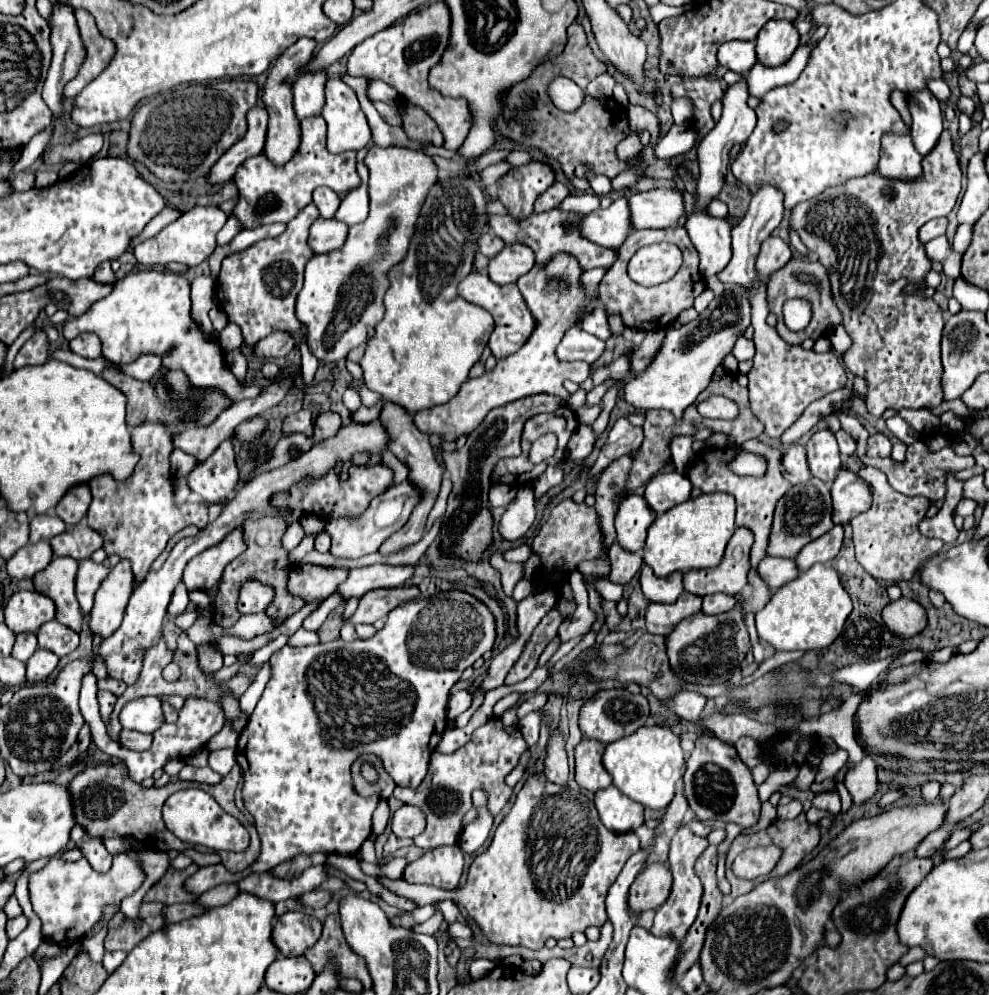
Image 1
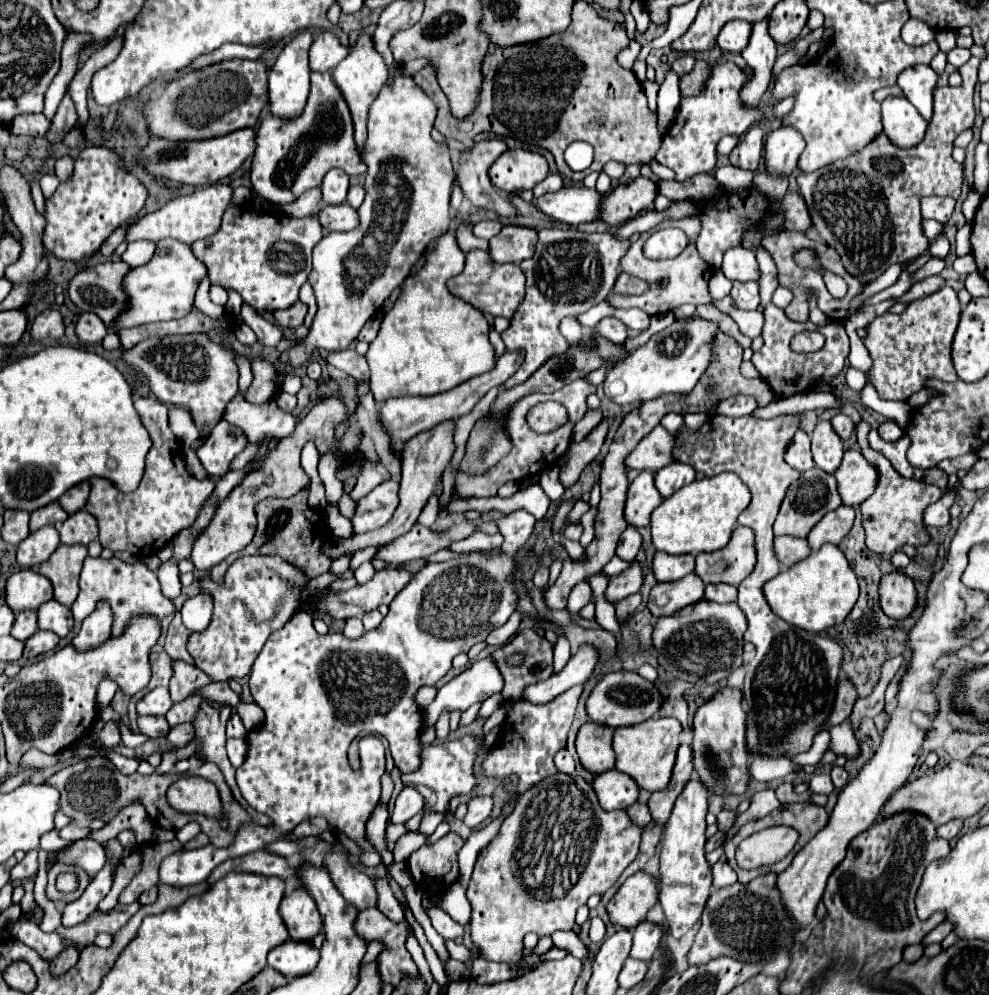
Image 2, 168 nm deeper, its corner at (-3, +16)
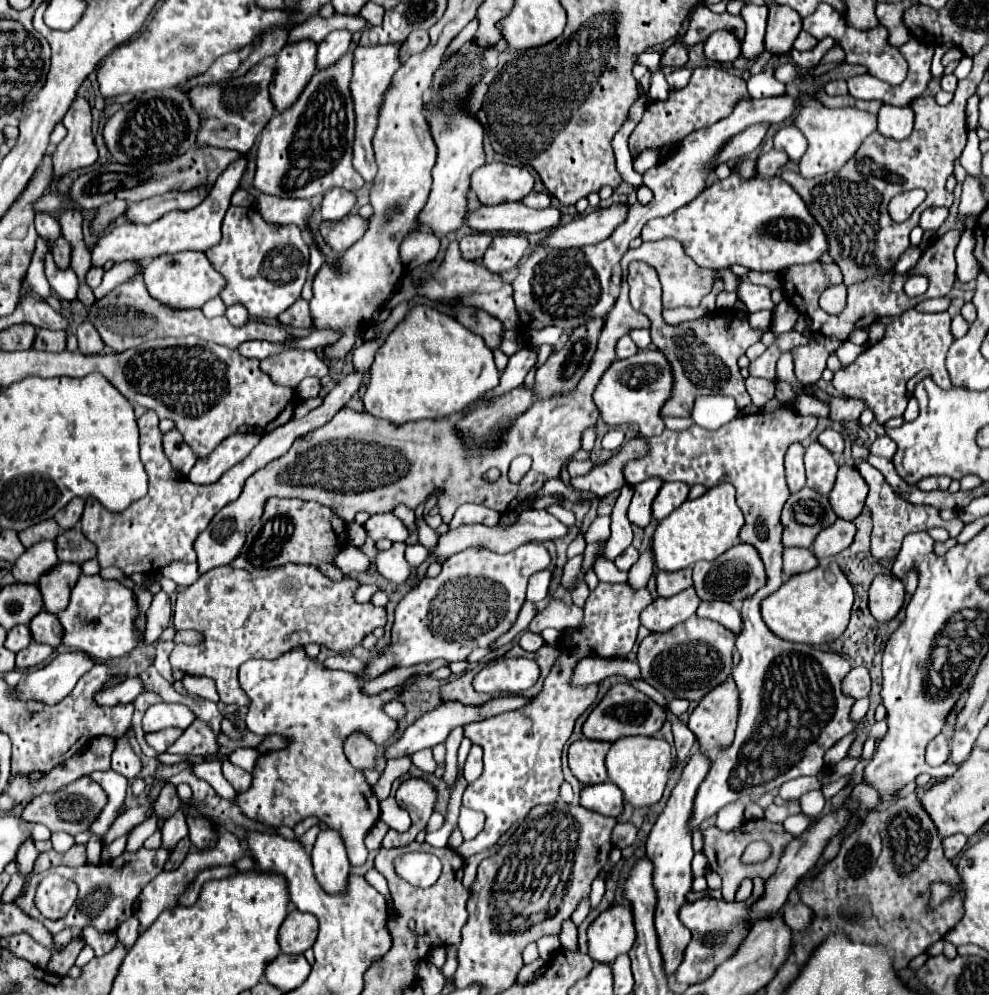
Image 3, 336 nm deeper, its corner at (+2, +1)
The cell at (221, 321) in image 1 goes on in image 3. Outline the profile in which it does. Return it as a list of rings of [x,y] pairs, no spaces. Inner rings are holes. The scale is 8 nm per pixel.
[[[214,297],[214,299],[210,299],[210,301],[204,303],[202,311],[204,311],[206,317],[218,317],[218,315],[224,315],[226,313],[226,305],[222,303],[220,297]]]

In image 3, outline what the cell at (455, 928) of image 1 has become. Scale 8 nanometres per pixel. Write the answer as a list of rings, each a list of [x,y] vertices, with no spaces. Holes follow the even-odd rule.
[[[320,831],[312,849],[312,863],[314,875],[326,893],[344,895],[348,891],[350,861],[336,831]]]

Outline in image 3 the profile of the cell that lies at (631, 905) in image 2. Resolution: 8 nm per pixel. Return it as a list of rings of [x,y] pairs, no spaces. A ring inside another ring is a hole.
[[[614,905],[604,913],[600,913],[596,921],[588,927],[588,955],[598,963],[612,963],[618,955],[630,951],[634,939],[636,939],[636,927],[630,905]]]

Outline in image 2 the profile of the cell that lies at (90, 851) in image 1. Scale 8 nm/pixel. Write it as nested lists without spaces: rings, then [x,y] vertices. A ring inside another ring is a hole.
[[[69,822],[65,828],[59,830],[61,838],[67,840],[67,842],[75,842],[75,840],[79,840],[79,838],[85,838],[85,836],[89,836],[89,832],[91,832],[91,830],[89,830],[87,826],[79,826],[79,824],[75,824],[75,822]]]

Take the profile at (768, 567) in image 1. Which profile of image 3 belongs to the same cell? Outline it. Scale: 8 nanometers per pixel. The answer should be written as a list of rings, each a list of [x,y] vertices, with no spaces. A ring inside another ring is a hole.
[[[790,547],[782,551],[782,559],[784,559],[784,575],[792,577],[796,573],[804,573],[810,571],[818,565],[818,559],[814,557],[814,553],[810,549],[802,549],[802,547]]]

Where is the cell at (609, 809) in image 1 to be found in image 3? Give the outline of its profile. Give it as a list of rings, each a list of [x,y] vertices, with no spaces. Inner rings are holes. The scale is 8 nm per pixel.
[[[610,781],[598,785],[586,785],[580,795],[580,805],[604,817],[620,817],[624,813],[622,791],[614,787],[614,783]]]

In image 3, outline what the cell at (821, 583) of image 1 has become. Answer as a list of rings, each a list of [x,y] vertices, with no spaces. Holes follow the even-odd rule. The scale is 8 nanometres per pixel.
[[[832,563],[832,581],[826,579],[824,567],[814,567],[808,573],[790,577],[776,593],[762,601],[762,619],[774,635],[786,641],[798,641],[808,645],[830,643],[838,639],[850,621],[854,589],[836,563]]]

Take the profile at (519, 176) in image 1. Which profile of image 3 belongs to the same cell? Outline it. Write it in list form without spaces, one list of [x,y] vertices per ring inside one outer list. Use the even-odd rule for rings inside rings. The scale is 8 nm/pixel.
[[[488,163],[474,171],[472,191],[482,205],[498,205],[506,201],[520,201],[534,187],[534,177],[528,169],[506,163]]]

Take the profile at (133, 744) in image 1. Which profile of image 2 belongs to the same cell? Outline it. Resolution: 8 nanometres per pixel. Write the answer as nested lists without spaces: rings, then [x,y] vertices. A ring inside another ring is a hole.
[[[139,716],[139,728],[151,738],[165,738],[171,730],[165,716]]]

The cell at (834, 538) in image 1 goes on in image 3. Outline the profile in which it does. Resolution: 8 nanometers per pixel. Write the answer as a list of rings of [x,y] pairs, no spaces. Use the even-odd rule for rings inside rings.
[[[838,519],[834,525],[820,531],[820,535],[812,543],[812,553],[816,555],[816,559],[834,557],[846,547],[850,547],[854,533],[856,533],[856,527],[852,521]]]

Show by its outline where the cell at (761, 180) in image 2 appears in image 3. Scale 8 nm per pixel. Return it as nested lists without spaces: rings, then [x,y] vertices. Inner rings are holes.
[[[772,149],[772,151],[764,153],[764,155],[760,155],[760,159],[758,159],[758,177],[760,179],[772,179],[782,171],[782,167],[786,163],[788,163],[786,155]]]

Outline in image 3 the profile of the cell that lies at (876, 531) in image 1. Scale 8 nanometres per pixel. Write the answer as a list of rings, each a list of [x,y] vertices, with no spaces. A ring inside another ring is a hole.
[[[862,461],[858,467],[860,475],[864,477],[864,481],[870,487],[868,499],[866,499],[866,507],[870,511],[872,517],[872,543],[870,543],[870,553],[874,559],[882,561],[882,559],[894,559],[902,547],[902,541],[906,535],[916,533],[916,531],[926,531],[936,527],[944,528],[949,532],[951,538],[956,538],[964,527],[964,523],[958,517],[945,521],[940,517],[940,511],[934,507],[926,507],[926,505],[912,505],[906,499],[902,499],[882,477],[882,473],[874,467],[870,467],[866,461]]]

